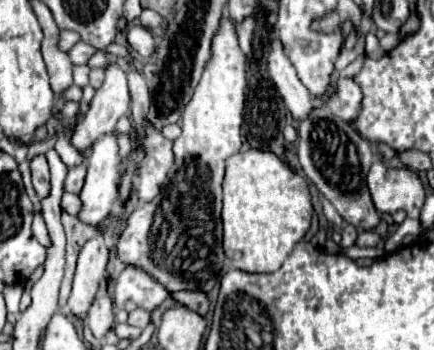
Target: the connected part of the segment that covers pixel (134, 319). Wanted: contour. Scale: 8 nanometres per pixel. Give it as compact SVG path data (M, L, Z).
M135 308L133 312L129 312L129 318L127 318L127 324L131 326L139 326L139 328L145 328L151 320L151 314L147 310L141 310L141 308Z

